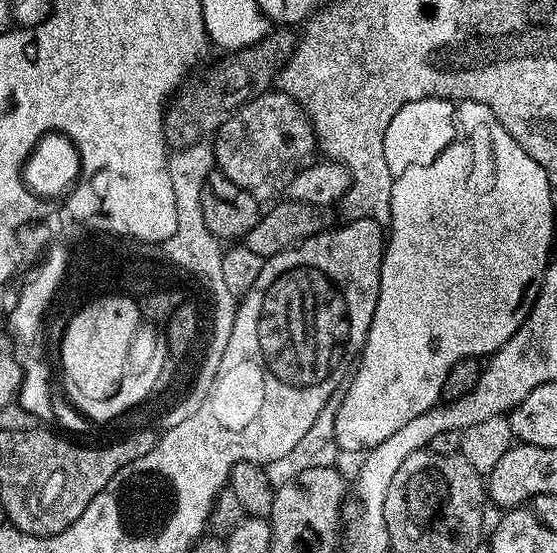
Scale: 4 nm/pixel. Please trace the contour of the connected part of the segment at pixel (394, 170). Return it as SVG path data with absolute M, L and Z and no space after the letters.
M439 97L405 103L405 107L393 115L389 131L385 131L385 163L389 163L392 175L411 173L411 169L431 169L431 165L439 165L437 155L445 151L445 147L455 149L455 145L463 145L467 133L463 133L463 117L459 117L459 113L463 113L463 103L442 101Z

